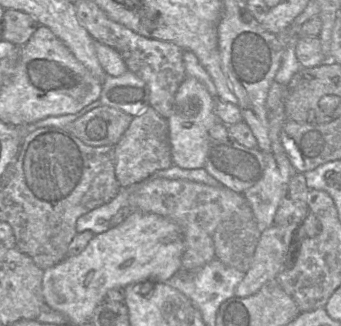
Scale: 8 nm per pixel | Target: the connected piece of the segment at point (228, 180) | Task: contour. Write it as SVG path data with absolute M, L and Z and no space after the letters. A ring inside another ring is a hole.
M218 122L209 131L209 150L204 169L225 187L242 194L261 179L265 160L262 151L240 145L229 135L228 126Z

